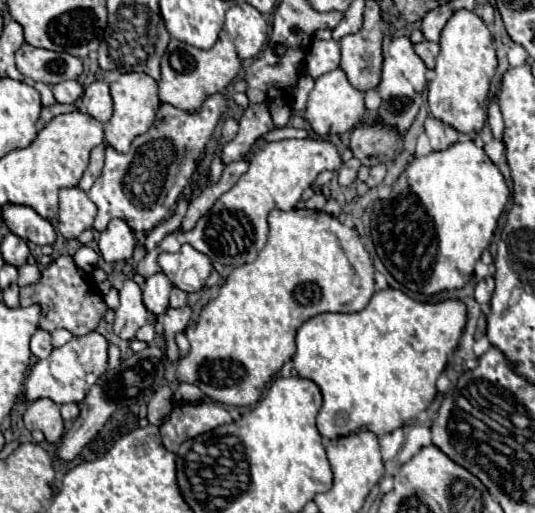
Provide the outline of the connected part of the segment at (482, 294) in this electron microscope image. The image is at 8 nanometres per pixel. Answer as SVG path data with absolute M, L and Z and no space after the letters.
M479 280L477 286L475 286L475 300L477 300L479 304L485 304L485 302L491 300L491 294L493 294L493 284L491 284L491 280L489 280L489 282L487 282L487 280Z

